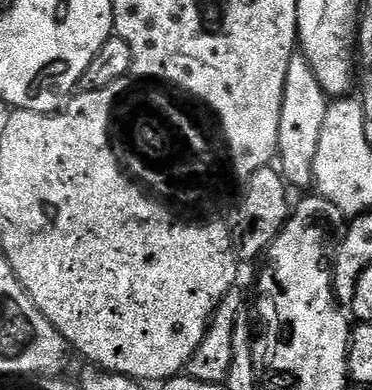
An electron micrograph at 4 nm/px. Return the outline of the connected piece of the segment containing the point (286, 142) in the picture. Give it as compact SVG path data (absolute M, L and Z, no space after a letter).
M296 53L290 58L288 77L284 81L284 101L280 113L280 137L278 138L277 170L291 188L310 187L314 182L314 162L316 145L320 145L320 133L324 129L324 117L328 106L326 91L316 81L312 65L308 65L305 55Z

